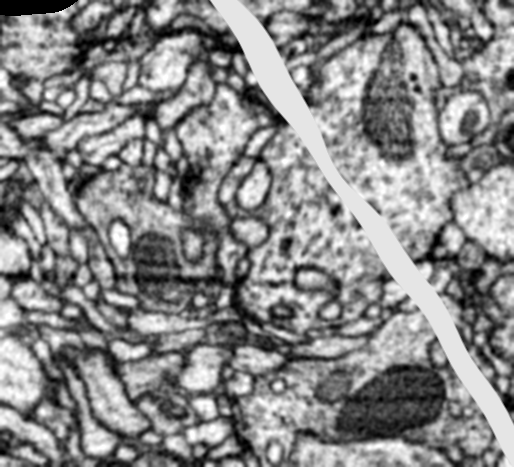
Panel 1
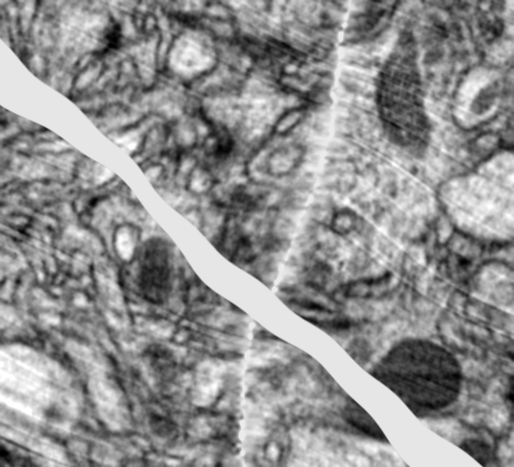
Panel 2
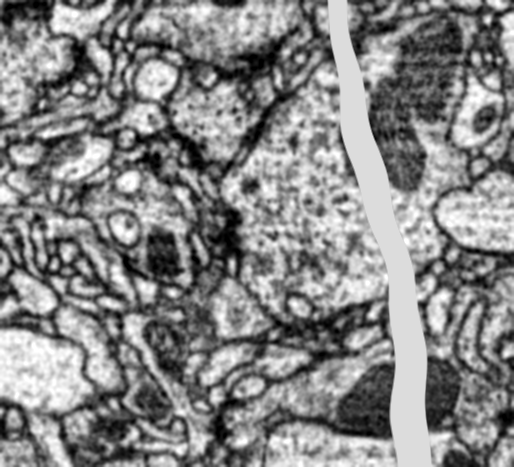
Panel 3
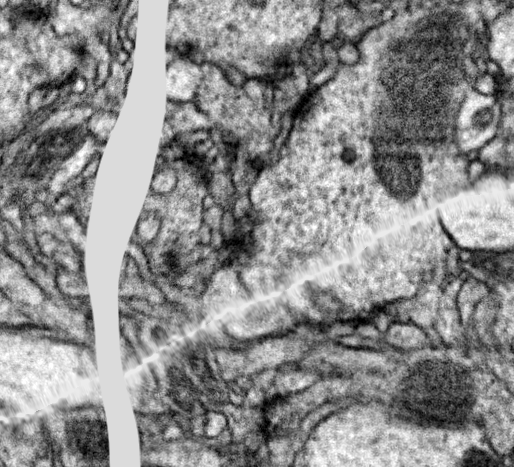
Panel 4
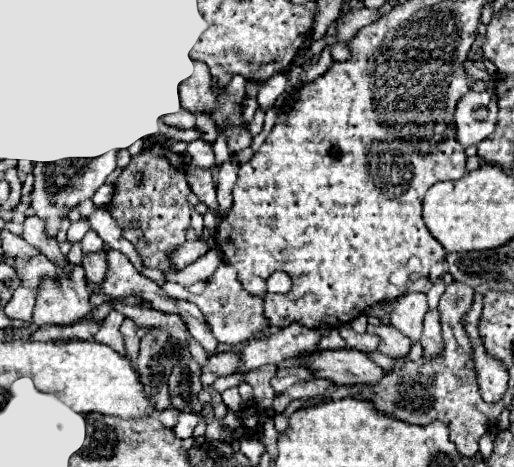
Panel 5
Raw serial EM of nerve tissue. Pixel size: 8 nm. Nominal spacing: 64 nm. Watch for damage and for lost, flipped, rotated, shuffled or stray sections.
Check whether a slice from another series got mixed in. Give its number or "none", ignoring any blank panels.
none

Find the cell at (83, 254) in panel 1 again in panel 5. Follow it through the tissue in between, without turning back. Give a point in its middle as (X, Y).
(78, 230)

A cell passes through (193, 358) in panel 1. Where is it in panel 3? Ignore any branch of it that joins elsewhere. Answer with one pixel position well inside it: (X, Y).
(221, 363)

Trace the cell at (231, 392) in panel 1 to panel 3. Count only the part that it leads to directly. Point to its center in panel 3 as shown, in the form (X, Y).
(251, 387)

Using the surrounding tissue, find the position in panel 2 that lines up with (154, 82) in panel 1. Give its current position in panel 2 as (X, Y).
(184, 65)

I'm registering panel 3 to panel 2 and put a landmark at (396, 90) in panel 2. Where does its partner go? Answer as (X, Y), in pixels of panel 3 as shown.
(387, 113)

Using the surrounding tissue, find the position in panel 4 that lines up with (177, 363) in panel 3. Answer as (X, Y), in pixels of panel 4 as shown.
(202, 358)

